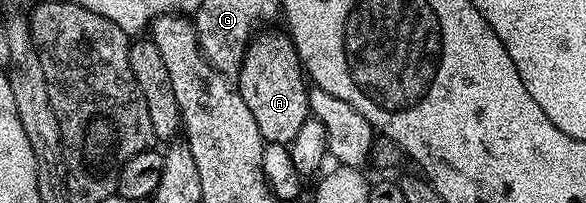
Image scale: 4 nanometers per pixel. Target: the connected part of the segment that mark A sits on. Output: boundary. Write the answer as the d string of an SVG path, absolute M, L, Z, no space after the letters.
M273 29L262 30L249 40L249 48L245 50L241 68L235 76L235 86L247 109L251 109L251 117L255 117L255 125L259 125L259 133L266 144L289 145L305 119L310 118L310 88L293 40L284 30L269 30Z

